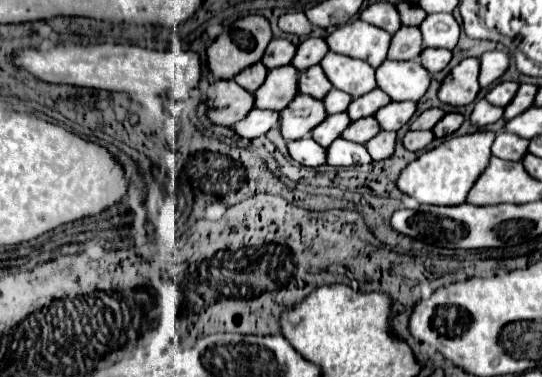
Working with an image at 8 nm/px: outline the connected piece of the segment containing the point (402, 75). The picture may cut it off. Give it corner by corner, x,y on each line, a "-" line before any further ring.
386,59
380,67
376,67
376,83
392,101
418,101
430,85
430,73
416,59

